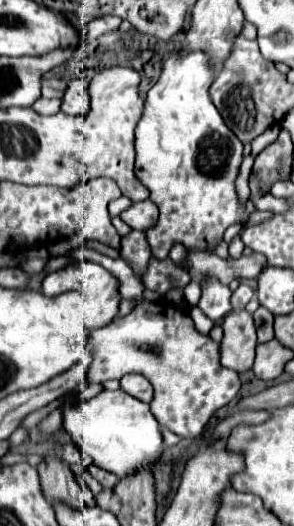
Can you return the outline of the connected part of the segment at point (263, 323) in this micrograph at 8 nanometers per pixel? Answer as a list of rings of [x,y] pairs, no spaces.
[[[259,308],[255,314],[255,326],[257,326],[257,336],[259,336],[259,342],[267,342],[273,338],[273,320],[275,316],[267,310],[267,308]]]

